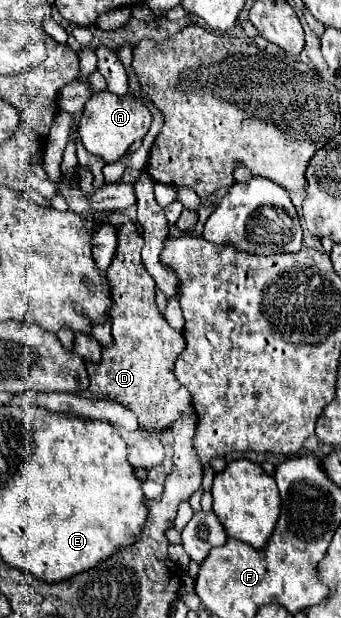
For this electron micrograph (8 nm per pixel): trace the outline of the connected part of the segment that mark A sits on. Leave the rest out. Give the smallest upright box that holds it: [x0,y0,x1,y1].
[79,90,153,162]

